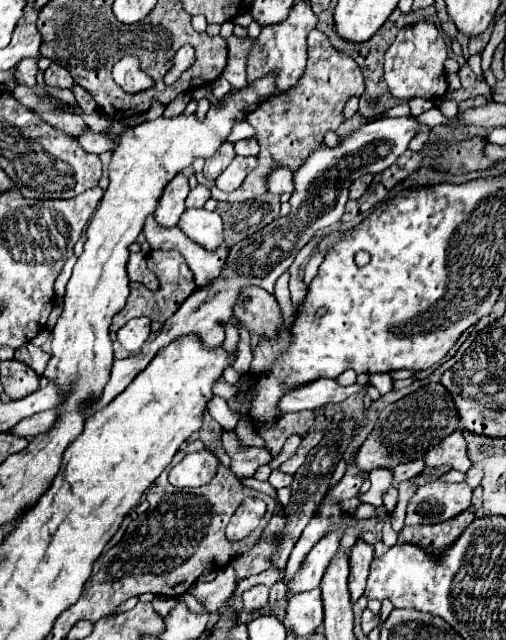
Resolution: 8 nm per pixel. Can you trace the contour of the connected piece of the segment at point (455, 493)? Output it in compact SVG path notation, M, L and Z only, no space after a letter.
M429 482L421 486L407 502L405 526L415 524L439 524L455 518L471 504L469 484L451 482Z

